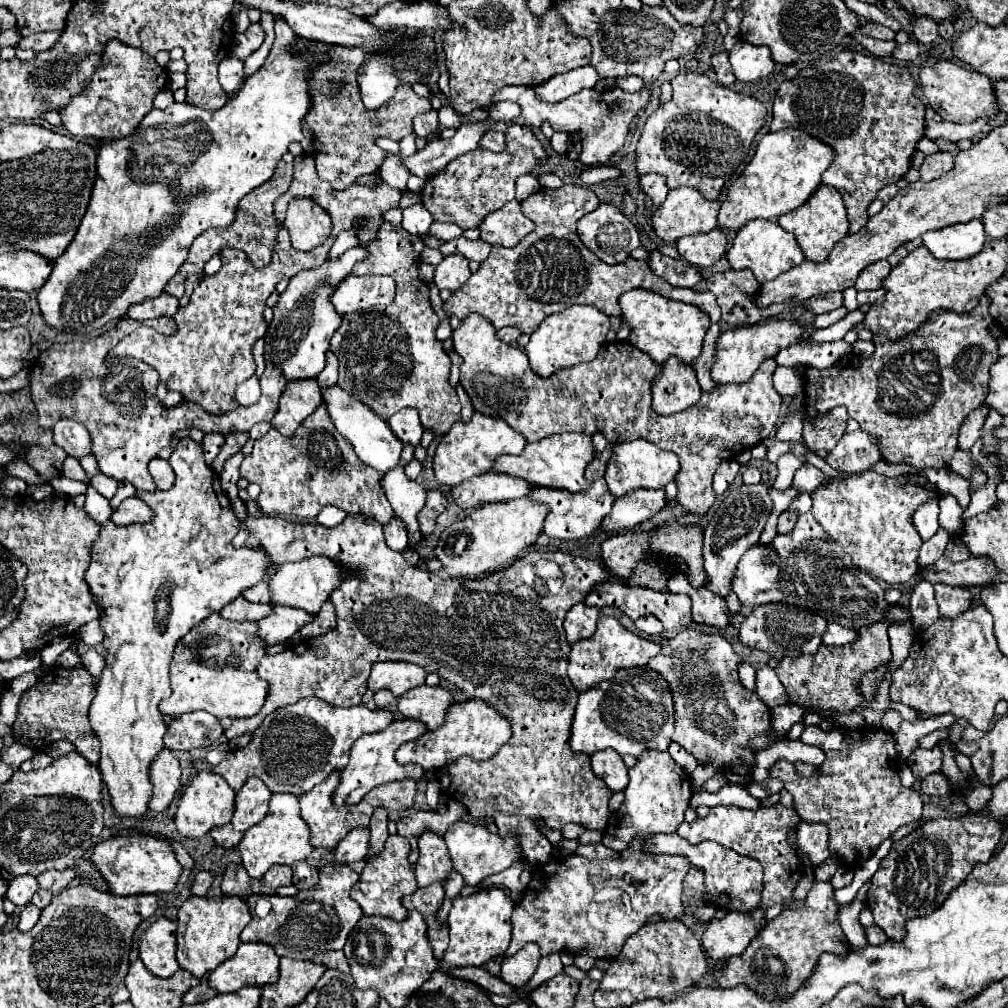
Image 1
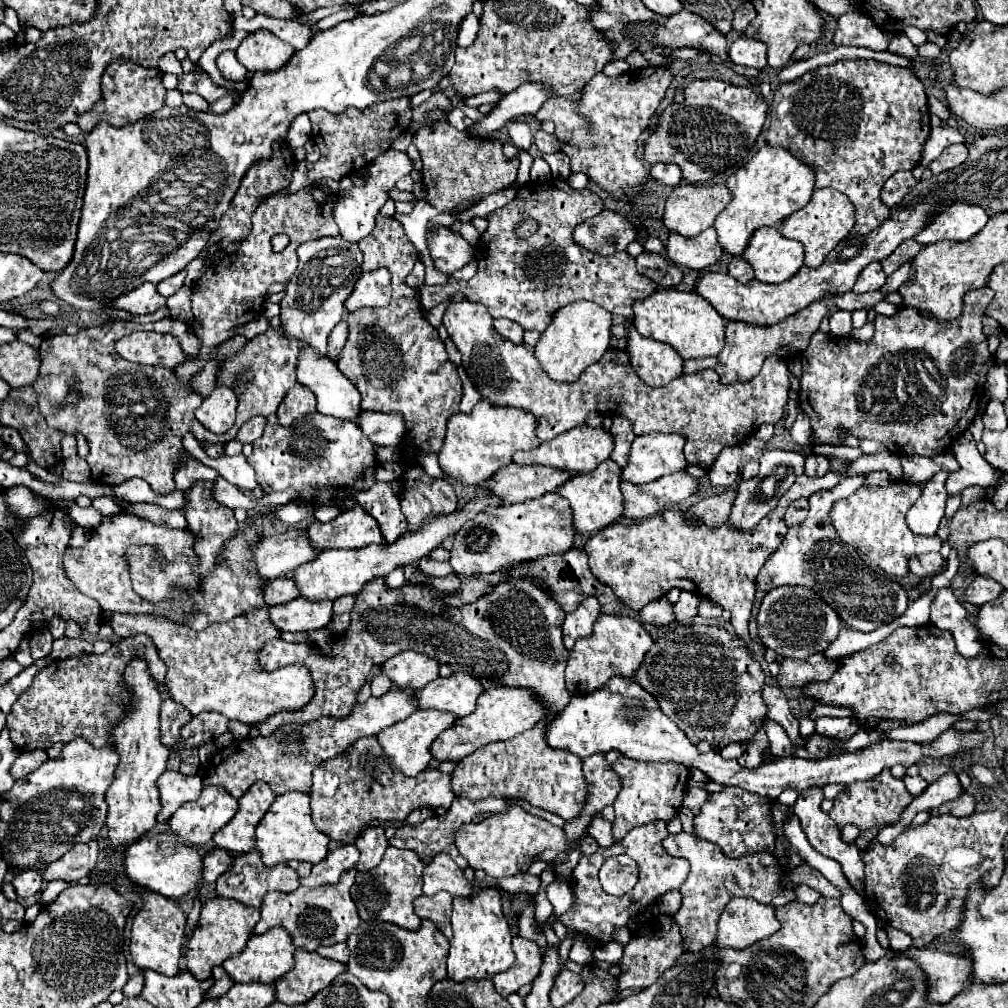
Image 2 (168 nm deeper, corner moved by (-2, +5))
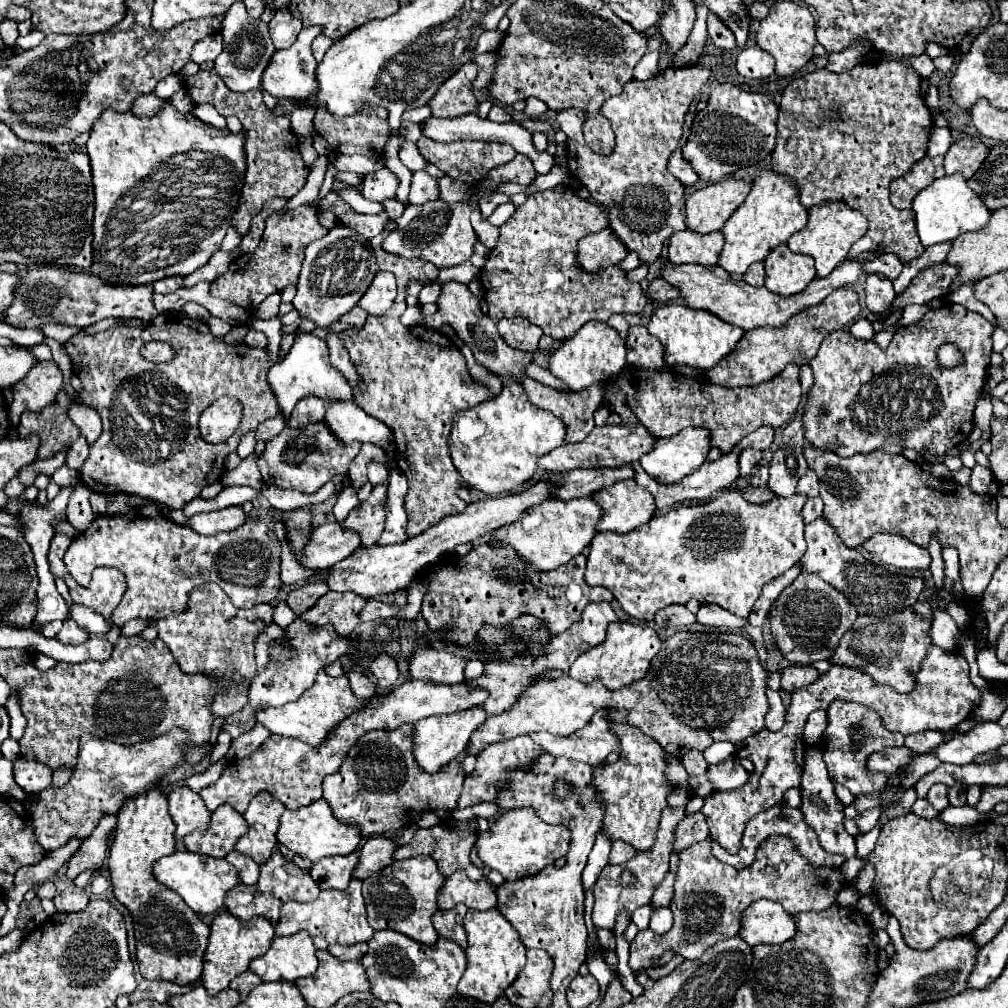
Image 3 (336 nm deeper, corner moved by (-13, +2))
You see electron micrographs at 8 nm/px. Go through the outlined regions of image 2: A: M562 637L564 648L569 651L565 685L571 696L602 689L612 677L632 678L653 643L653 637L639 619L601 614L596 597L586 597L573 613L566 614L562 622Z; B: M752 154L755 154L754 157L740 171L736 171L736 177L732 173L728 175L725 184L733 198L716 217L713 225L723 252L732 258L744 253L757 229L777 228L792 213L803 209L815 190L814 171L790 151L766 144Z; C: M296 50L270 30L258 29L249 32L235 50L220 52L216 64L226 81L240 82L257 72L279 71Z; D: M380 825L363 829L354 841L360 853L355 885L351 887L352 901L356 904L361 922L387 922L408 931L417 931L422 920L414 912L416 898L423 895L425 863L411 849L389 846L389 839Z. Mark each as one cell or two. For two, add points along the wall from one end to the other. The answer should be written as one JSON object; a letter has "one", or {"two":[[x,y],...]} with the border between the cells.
{"A":{"two":[[601,614],[593,622],[592,632],[580,638],[571,647],[569,652]]},"B":"one","C":{"two":[[235,50],[234,54],[247,71],[248,76]]},"D":{"two":[[388,845],[378,864],[368,870],[360,870],[358,872]]}}

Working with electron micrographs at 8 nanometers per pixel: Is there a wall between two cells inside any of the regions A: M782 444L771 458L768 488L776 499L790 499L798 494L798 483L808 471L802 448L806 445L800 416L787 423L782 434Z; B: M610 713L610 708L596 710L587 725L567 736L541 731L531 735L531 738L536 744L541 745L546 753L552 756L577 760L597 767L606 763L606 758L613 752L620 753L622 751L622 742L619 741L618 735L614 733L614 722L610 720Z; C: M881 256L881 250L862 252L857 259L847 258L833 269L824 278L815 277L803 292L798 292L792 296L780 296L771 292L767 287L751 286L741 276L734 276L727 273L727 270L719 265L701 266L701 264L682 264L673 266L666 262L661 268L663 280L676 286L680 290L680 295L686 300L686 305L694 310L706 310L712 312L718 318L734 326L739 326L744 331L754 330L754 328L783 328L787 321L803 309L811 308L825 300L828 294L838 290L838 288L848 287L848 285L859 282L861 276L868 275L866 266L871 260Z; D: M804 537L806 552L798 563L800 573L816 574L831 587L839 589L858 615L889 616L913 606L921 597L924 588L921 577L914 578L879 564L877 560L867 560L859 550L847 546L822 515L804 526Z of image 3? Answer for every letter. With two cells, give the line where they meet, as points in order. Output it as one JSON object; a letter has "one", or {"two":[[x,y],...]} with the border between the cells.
{"A":"one","B":"one","C":"one","D":"one"}

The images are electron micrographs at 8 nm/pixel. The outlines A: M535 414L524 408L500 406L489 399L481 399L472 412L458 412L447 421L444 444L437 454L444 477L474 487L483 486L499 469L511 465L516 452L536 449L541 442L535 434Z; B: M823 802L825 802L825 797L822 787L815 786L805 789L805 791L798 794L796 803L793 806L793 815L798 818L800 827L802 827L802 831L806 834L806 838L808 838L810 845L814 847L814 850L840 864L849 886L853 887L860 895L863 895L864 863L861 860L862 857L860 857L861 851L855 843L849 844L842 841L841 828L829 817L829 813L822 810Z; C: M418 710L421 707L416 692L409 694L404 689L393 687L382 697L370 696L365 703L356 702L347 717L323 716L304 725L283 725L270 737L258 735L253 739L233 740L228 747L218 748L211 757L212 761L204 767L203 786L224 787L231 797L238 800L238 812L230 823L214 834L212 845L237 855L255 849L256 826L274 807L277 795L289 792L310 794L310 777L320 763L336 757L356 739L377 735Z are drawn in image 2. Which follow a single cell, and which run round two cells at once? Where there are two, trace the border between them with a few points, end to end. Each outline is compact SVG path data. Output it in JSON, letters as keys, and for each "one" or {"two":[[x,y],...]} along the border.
{"A":"one","B":"one","C":{"two":[[276,795],[262,780],[256,780],[236,799]]}}

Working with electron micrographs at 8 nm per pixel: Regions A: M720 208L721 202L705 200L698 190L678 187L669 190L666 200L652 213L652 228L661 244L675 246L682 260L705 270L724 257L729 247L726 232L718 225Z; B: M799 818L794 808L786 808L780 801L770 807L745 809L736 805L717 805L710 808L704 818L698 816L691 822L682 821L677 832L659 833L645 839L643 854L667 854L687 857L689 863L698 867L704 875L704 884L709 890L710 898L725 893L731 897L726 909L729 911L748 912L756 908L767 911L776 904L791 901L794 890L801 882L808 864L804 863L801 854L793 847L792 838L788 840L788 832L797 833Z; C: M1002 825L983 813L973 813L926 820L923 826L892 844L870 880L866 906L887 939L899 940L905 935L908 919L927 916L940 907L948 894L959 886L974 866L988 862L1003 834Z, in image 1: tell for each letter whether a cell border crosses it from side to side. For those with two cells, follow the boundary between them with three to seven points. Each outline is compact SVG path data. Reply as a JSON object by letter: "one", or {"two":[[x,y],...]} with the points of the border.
{"A":{"two":[[718,227],[716,226],[704,232],[684,235],[676,245]]},"B":{"two":[[677,832],[692,844],[709,839],[753,857],[762,866],[759,907]]},"C":"one"}

